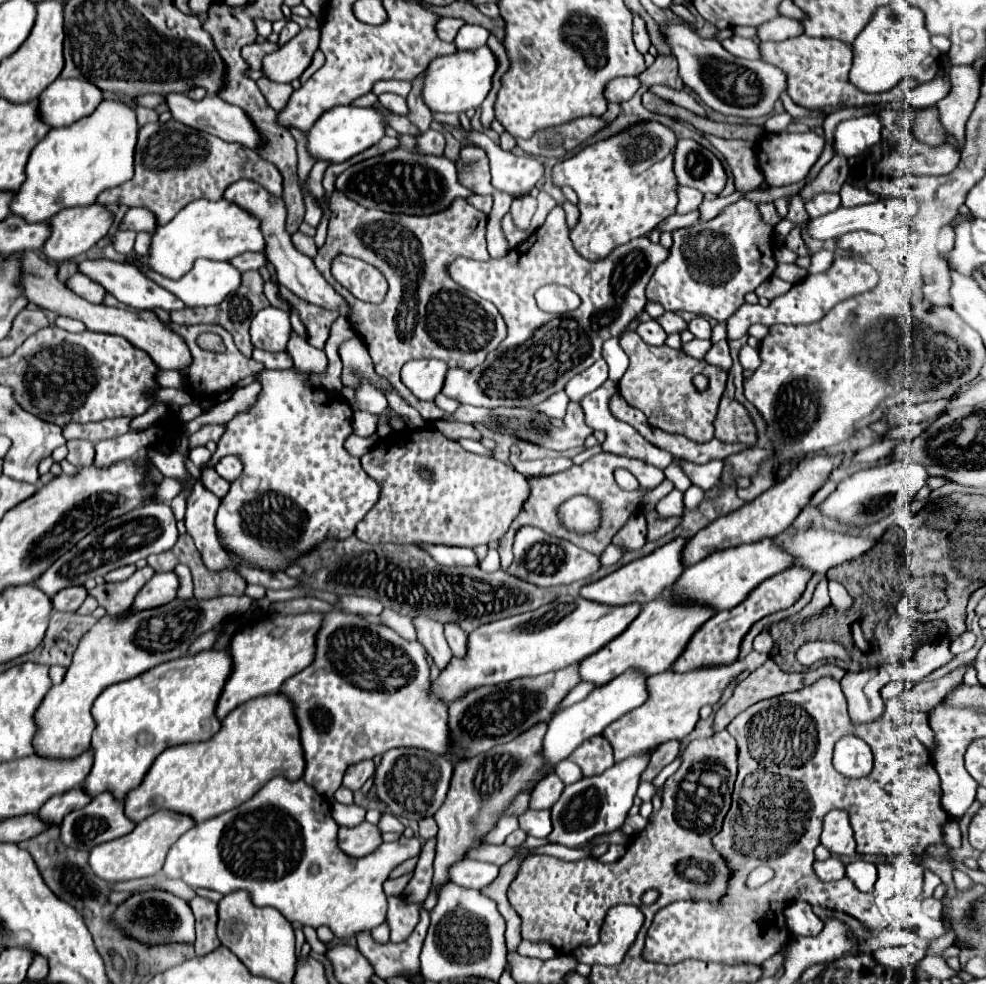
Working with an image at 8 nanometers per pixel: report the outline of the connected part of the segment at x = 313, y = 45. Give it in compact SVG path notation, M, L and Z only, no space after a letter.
M302 29L290 43L264 59L264 75L276 83L298 79L310 65L320 43L320 29Z

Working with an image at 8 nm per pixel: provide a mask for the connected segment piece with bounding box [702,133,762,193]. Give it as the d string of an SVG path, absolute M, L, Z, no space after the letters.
M702 133L728 161L732 177L734 177L734 187L736 191L752 191L762 185L762 173L758 171L758 165L754 161L754 145L750 141L740 141L740 139L720 139L708 133Z

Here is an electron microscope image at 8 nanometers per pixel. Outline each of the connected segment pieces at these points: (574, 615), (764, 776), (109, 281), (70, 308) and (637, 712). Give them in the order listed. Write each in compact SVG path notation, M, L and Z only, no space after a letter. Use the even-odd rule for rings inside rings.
M560 595L556 601L542 605L536 611L482 625L468 635L468 655L464 659L452 659L450 667L446 667L446 671L432 683L432 691L440 695L440 699L446 699L446 703L452 703L480 685L504 683L568 667L618 637L622 629L638 617L640 607L640 603L614 607L584 597Z
M960 667L938 681L920 681L912 689L904 691L898 697L886 701L886 711L880 719L852 727L846 711L846 697L840 689L840 683L834 679L822 679L814 687L786 693L780 697L772 697L766 701L758 701L758 705L742 711L726 731L738 741L738 779L732 793L732 807L724 819L722 831L714 837L714 847L724 855L734 871L728 895L722 897L720 905L710 903L694 903L694 901L676 901L666 905L656 913L656 921L652 923L646 939L644 957L654 963L680 963L682 959L704 959L716 963L758 963L762 965L766 959L784 949L792 935L784 919L784 909L794 901L806 901L808 905L822 905L832 911L842 911L854 919L858 919L872 933L880 933L886 929L886 921L878 913L874 905L872 893L862 893L847 877L840 881L826 884L816 879L812 871L814 849L820 843L822 819L830 809L844 809L850 813L850 823L854 829L856 851L858 853L888 853L898 855L902 849L910 849L914 855L922 855L930 845L944 843L944 825L950 815L942 809L942 789L938 773L932 765L930 757L922 755L922 743L912 733L906 723L910 711L928 713L936 707L942 697L946 697L958 683L962 683L966 667ZM848 731L860 733L860 737L870 745L874 755L874 767L868 777L850 779L840 775L832 765L832 749L838 737ZM768 865L774 869L774 877L770 883L760 885L758 889L746 889L746 875L760 867Z
M86 259L78 265L80 273L86 273L86 277L90 277L92 281L100 283L108 293L112 293L118 301L134 307L134 309L154 309L154 307L162 307L166 311L174 311L174 309L182 309L184 303L172 295L170 291L162 289L160 285L156 285L154 281L150 281L146 275L142 275L134 265L130 263L118 263L112 259Z
M28 251L22 257L22 287L26 297L40 305L42 309L54 311L58 315L66 315L72 319L78 319L86 325L88 331L96 333L112 333L128 339L134 347L142 349L144 353L150 355L156 367L160 369L184 369L190 363L190 351L180 339L180 335L172 333L152 311L128 311L128 309L116 309L116 307L106 307L106 305L94 305L82 297L78 297L74 291L66 287L64 281L58 279L58 265L42 261L34 251Z
M753 650L744 659L734 661L730 665L698 667L698 669L692 669L692 671L686 671L686 673L664 671L664 673L648 677L648 691L650 691L648 701L642 707L632 709L630 713L622 715L614 723L610 723L610 727L604 729L604 737L614 747L616 761L622 761L622 759L626 759L634 753L648 751L648 749L652 749L660 743L688 737L694 731L696 721L698 721L698 711L704 705L716 705L718 699L722 697L724 689L742 671L754 671L762 666L768 658L768 655Z

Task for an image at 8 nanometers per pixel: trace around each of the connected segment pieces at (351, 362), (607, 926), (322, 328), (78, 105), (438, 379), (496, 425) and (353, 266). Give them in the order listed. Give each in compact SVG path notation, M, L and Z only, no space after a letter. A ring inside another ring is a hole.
M354 335L350 339L346 339L342 345L340 345L340 359L344 363L344 371L342 371L342 383L346 387L358 387L360 385L360 379L362 377L368 377L370 383L378 387L378 383L388 383L386 379L374 375L374 367L372 367L372 359L366 351L366 347L360 343L360 339ZM356 371L356 375L354 375Z
M614 905L602 925L600 941L594 946L580 945L574 957L586 965L620 965L644 923L642 911L632 905Z
M280 287L280 297L300 315L300 319L302 319L302 323L306 327L306 333L308 333L306 341L312 347L322 349L328 335L330 335L330 327L340 317L340 313L338 311L328 311L328 309L318 307L318 305L310 305L308 301L304 301L300 297L294 297L284 287Z
M58 77L40 95L40 115L50 127L66 127L88 117L104 99L104 93L86 79Z
M438 359L410 361L402 367L402 383L418 399L434 399L444 385L448 365Z
M574 401L568 403L568 411L566 411L566 417L564 417L564 427L554 427L550 423L548 415L536 413L532 409L522 409L522 407L484 409L484 407L460 405L452 415L446 417L446 421L462 421L462 423L470 423L470 425L484 425L486 429L492 429L492 431L498 431L498 433L508 433L508 435L514 435L522 441L530 441L530 443L536 443L536 445L542 445L542 447L554 449L554 451L566 451L566 449L582 447L586 437L594 433L594 429L588 427L586 421L584 421L584 411L582 411L580 403L574 403Z
M338 255L332 260L332 277L340 281L356 299L368 303L382 303L386 295L386 279L376 267L347 255Z

